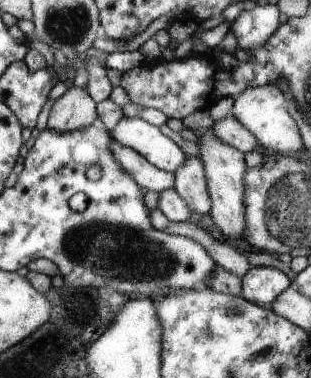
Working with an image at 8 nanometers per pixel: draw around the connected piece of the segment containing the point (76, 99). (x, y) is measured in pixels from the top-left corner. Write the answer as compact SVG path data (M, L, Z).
M72 84L53 102L49 110L47 127L66 133L96 123L98 123L98 114L93 97L89 96L87 89Z

